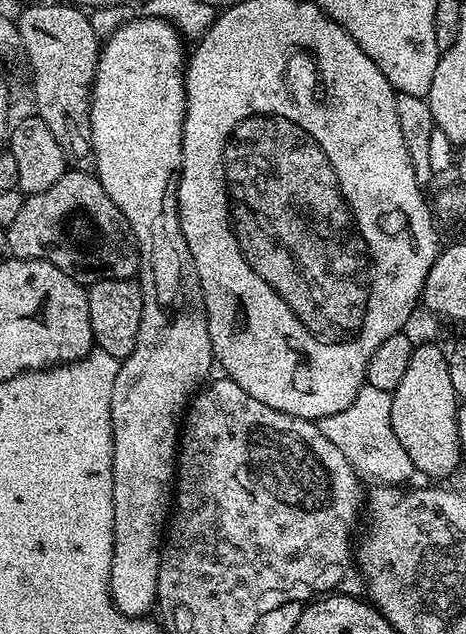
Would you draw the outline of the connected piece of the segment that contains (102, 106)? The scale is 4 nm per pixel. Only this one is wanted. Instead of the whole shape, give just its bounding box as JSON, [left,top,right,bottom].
[88,18,214,617]

